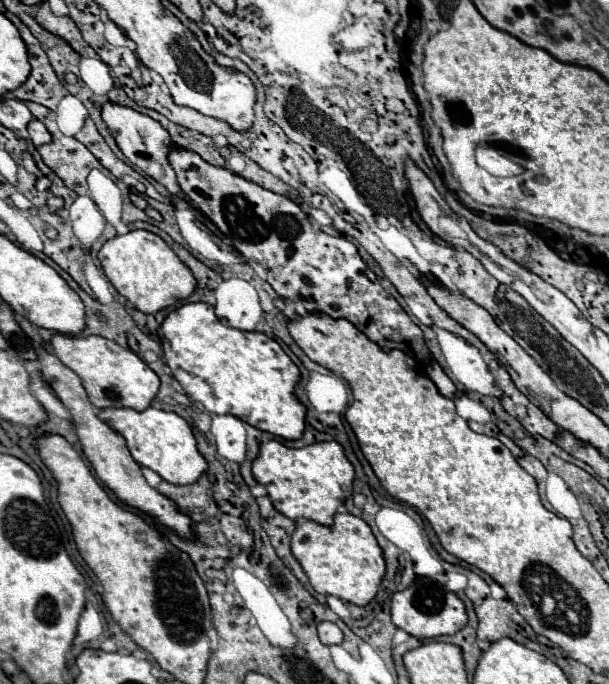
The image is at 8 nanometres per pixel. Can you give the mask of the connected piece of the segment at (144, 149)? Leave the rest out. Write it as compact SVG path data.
M107 102L107 104L103 106L101 116L103 116L105 124L109 126L111 136L115 138L117 146L119 146L121 152L129 158L131 164L135 164L135 166L141 168L147 176L151 176L153 180L157 180L159 184L163 184L171 194L175 194L175 196L179 196L179 198L183 198L185 202L191 204L191 200L181 192L181 188L179 188L179 184L177 184L177 176L175 176L175 172L173 172L173 168L171 168L171 164L169 164L169 152L171 152L177 144L171 140L169 132L167 132L157 120L153 120L153 118L149 118L149 116L145 116L145 114L139 114L139 112L131 110L131 108L113 104L113 102Z

